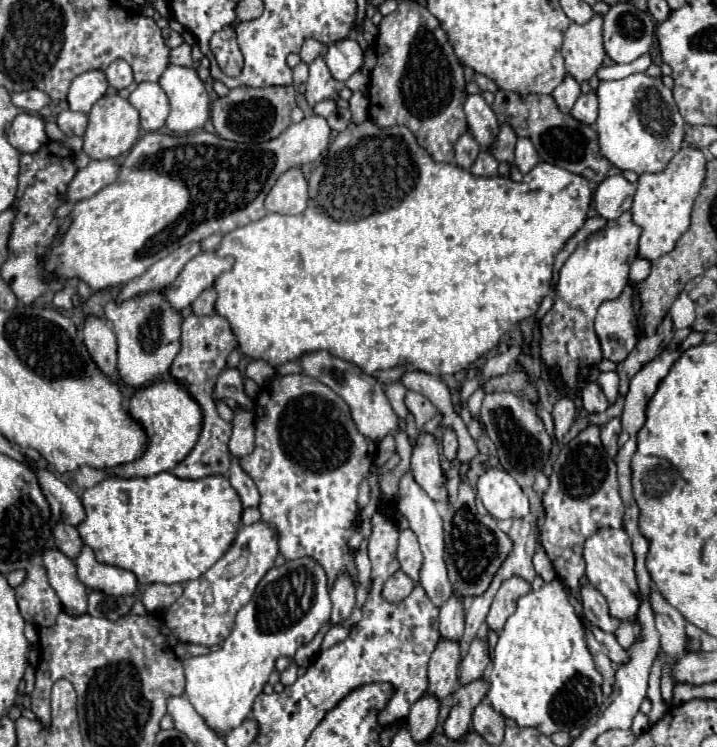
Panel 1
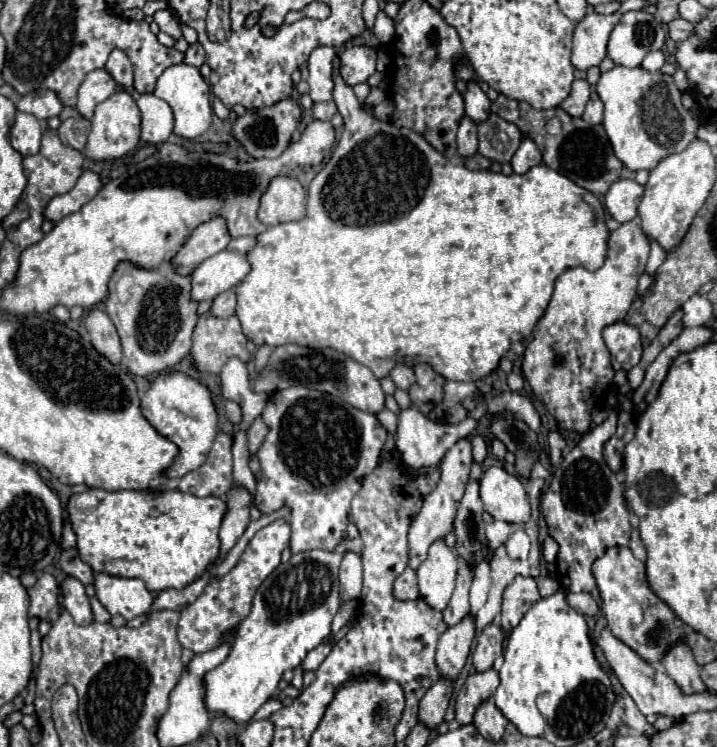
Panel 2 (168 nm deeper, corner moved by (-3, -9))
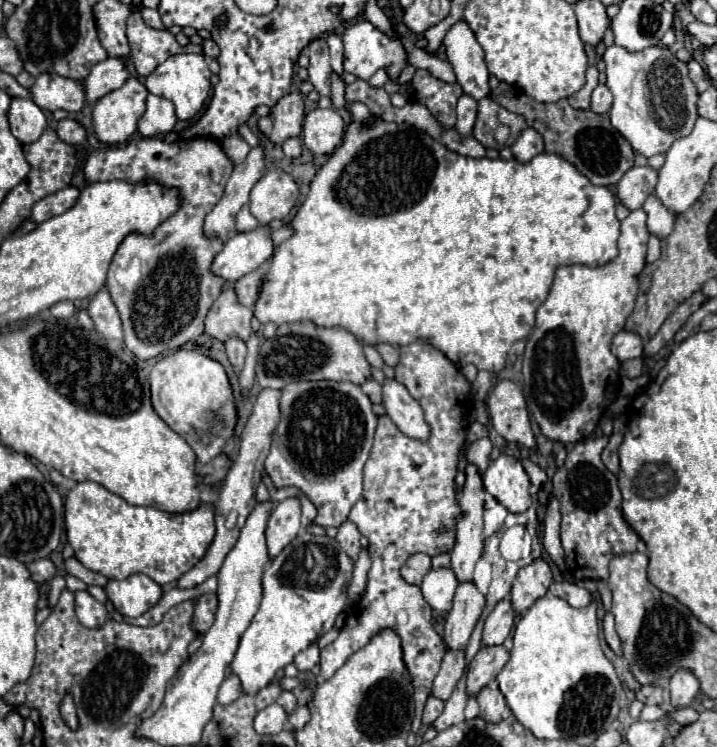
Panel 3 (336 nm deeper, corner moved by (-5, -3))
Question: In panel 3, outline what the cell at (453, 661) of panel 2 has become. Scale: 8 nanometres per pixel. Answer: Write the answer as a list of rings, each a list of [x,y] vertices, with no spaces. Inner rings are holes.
[[[472,581],[460,583],[454,595],[454,607],[446,615],[444,623],[444,643],[448,649],[464,649],[468,645],[470,633],[486,605],[484,595]]]

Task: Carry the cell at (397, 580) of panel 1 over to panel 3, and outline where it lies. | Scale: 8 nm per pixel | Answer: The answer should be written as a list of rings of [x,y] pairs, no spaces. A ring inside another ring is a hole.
[[[426,553],[410,555],[410,559],[402,565],[402,577],[412,585],[420,585],[428,571],[430,571],[430,555]]]

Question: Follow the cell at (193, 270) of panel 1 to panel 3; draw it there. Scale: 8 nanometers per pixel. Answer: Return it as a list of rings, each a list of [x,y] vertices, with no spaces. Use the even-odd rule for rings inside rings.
[[[258,225],[254,231],[246,233],[236,233],[216,255],[212,271],[224,277],[226,281],[234,283],[246,273],[258,269],[274,253],[270,233],[272,229],[268,225]]]

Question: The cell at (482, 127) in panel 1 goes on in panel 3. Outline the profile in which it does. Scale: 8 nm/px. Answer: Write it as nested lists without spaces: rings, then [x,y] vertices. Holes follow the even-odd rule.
[[[466,21],[454,23],[444,37],[446,59],[452,65],[464,93],[482,99],[490,93],[484,51]]]

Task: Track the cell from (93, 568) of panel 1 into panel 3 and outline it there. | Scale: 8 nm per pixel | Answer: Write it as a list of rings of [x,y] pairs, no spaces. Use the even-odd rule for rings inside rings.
[[[136,573],[124,581],[108,581],[106,595],[122,615],[140,617],[160,601],[162,587],[148,575]]]

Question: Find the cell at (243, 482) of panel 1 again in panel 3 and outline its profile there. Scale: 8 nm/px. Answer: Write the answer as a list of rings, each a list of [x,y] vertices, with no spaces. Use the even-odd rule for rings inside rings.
[[[230,337],[224,345],[226,345],[226,353],[228,353],[228,359],[230,359],[234,371],[240,373],[244,359],[246,359],[246,343],[238,337]]]

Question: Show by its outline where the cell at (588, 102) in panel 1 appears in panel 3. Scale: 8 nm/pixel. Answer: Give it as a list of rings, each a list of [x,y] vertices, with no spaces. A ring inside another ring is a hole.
[[[598,85],[592,93],[592,111],[594,113],[608,113],[612,107],[612,93],[606,85]]]

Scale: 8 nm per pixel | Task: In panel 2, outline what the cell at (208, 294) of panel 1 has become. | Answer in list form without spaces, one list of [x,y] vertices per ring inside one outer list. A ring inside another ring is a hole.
[[[230,289],[230,291],[220,293],[214,299],[214,303],[210,307],[210,313],[214,317],[230,317],[230,315],[234,315],[234,307],[236,307],[236,295],[234,295],[234,289]]]

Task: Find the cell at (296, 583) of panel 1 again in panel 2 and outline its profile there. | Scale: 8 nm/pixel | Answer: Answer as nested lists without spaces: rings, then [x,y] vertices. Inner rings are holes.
[[[308,551],[308,553],[298,553],[292,555],[288,563],[278,565],[266,581],[258,587],[254,601],[252,601],[252,613],[238,625],[236,639],[230,647],[228,657],[212,671],[208,671],[202,677],[204,685],[204,705],[208,713],[214,717],[216,713],[226,715],[232,719],[236,725],[248,723],[254,713],[266,703],[278,687],[278,681],[282,679],[282,673],[286,669],[298,667],[308,651],[318,647],[330,633],[332,617],[340,609],[340,599],[338,599],[338,565],[342,561],[340,553],[334,551]]]

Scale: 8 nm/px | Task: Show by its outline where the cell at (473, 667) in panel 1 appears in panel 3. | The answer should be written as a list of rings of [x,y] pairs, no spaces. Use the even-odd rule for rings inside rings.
[[[502,599],[502,603],[498,603],[486,619],[484,633],[482,633],[482,643],[484,645],[502,645],[504,639],[512,631],[514,617],[516,615],[514,615],[514,607],[512,607],[510,599]]]

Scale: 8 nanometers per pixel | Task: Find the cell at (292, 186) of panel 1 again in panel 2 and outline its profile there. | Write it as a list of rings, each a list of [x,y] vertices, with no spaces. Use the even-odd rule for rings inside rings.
[[[274,177],[260,199],[258,219],[264,225],[300,221],[306,217],[306,191],[294,177]]]

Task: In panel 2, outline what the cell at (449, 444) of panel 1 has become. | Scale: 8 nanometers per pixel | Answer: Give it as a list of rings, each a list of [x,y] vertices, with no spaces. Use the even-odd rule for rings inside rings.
[[[463,438],[442,459],[442,463],[440,463],[440,481],[436,483],[436,489],[428,497],[424,497],[422,509],[410,525],[410,531],[408,531],[408,547],[410,547],[408,567],[410,569],[418,569],[418,565],[426,559],[426,553],[428,553],[428,547],[430,547],[432,541],[442,539],[442,537],[446,537],[446,533],[452,531],[452,521],[456,517],[458,503],[460,503],[464,487],[468,483],[470,465],[472,465],[472,445],[469,440]]]

